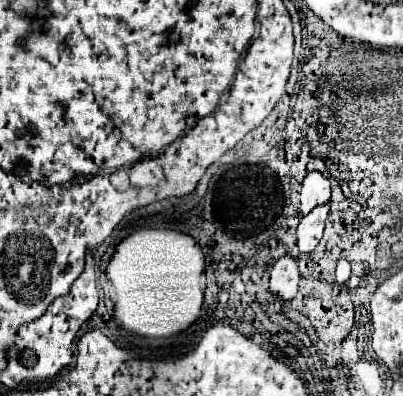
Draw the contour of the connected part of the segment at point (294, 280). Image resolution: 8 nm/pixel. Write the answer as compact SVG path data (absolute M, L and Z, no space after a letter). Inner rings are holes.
M285 255L275 261L271 269L271 283L269 289L273 295L281 295L283 301L291 301L297 293L301 273L297 269L297 259L291 255Z

